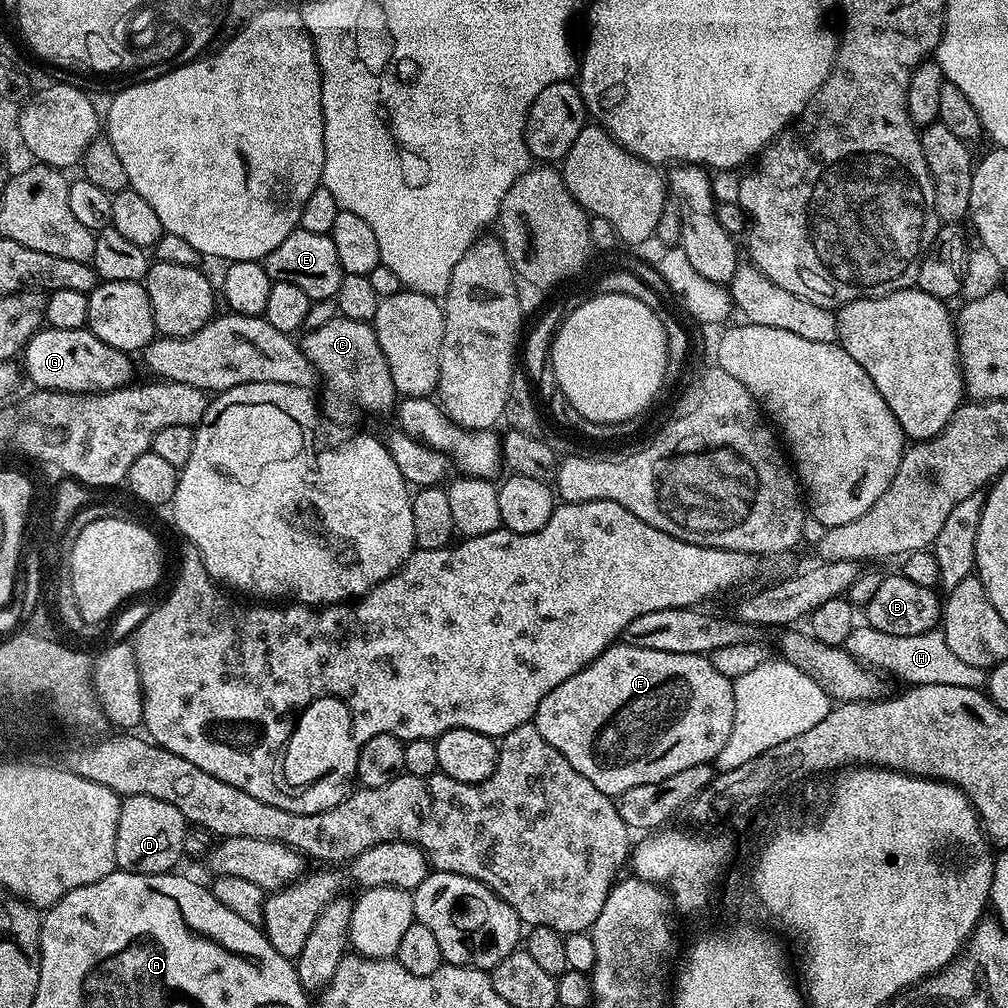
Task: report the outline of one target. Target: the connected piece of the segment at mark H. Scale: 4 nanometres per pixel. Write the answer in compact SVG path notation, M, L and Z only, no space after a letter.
M867 624L855 625L842 645L847 653L873 671L900 678L902 683L915 685L966 686L981 689L987 681L985 669L969 666L954 655L947 645L943 631L932 629L916 635L898 635L874 630Z

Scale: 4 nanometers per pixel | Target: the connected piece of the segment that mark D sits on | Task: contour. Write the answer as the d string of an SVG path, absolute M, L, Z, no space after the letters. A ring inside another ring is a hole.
M125 796L120 802L118 830L114 838L114 854L117 869L125 872L141 872L156 876L159 872L172 872L180 856L185 855L184 833L186 821L170 802L162 802L149 796Z

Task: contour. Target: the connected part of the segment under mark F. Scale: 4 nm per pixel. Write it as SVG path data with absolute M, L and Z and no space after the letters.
M617 642L611 648L601 654L597 660L587 664L585 668L579 668L566 682L554 686L538 702L538 708L534 717L534 723L538 734L582 774L582 778L590 778L598 790L602 790L608 796L613 798L620 796L630 786L642 786L646 782L662 782L662 778L670 778L670 774L678 774L678 770L687 770L690 766L699 764L712 764L717 754L726 746L726 738L730 738L730 730L734 726L734 690L733 681L726 678L726 674L718 674L714 670L711 659L708 656L699 656L698 654L670 654L666 650L646 650L638 646L630 646L623 642Z

